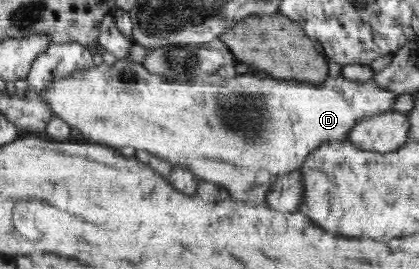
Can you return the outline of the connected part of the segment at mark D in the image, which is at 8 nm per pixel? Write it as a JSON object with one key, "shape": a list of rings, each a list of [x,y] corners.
{"shape":[[[118,59],[115,64],[108,66],[106,63],[96,66],[96,68],[90,68],[88,71],[76,71],[70,77],[55,80],[52,83],[52,88],[44,94],[46,102],[52,106],[52,110],[60,116],[60,119],[66,121],[66,124],[71,127],[78,128],[90,143],[106,144],[106,146],[121,149],[123,146],[132,146],[136,151],[145,150],[166,159],[173,166],[179,165],[185,167],[189,171],[202,181],[212,182],[223,186],[230,192],[236,192],[238,190],[238,198],[244,200],[244,202],[256,202],[256,194],[252,192],[254,190],[254,182],[240,182],[240,174],[248,178],[256,176],[258,170],[266,170],[270,172],[272,180],[274,176],[280,176],[295,170],[300,170],[302,163],[306,160],[306,157],[310,153],[316,150],[317,146],[325,144],[326,141],[344,141],[347,140],[349,134],[352,133],[354,126],[360,120],[364,120],[366,117],[377,116],[378,113],[385,113],[386,111],[392,111],[392,102],[394,102],[393,91],[382,90],[381,86],[377,85],[374,80],[364,82],[364,84],[358,84],[347,80],[341,75],[338,78],[327,78],[326,81],[321,82],[319,85],[306,84],[306,82],[292,81],[292,80],[274,80],[274,78],[267,77],[261,78],[256,76],[240,75],[235,78],[222,78],[218,74],[206,75],[206,76],[194,76],[198,84],[168,84],[168,80],[162,75],[151,74],[146,71],[146,68],[142,67],[142,64],[136,62],[130,62],[126,59]]]}

